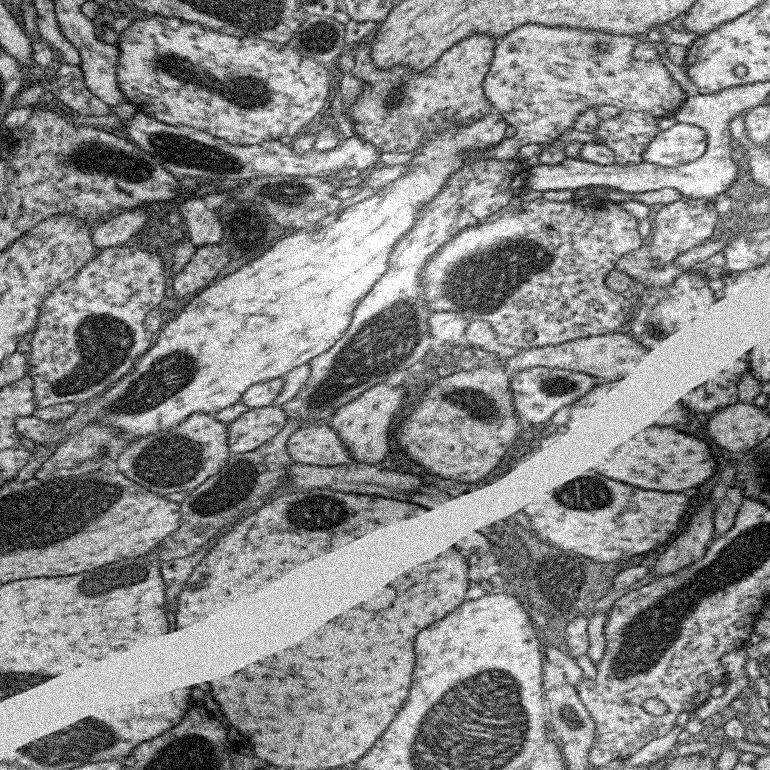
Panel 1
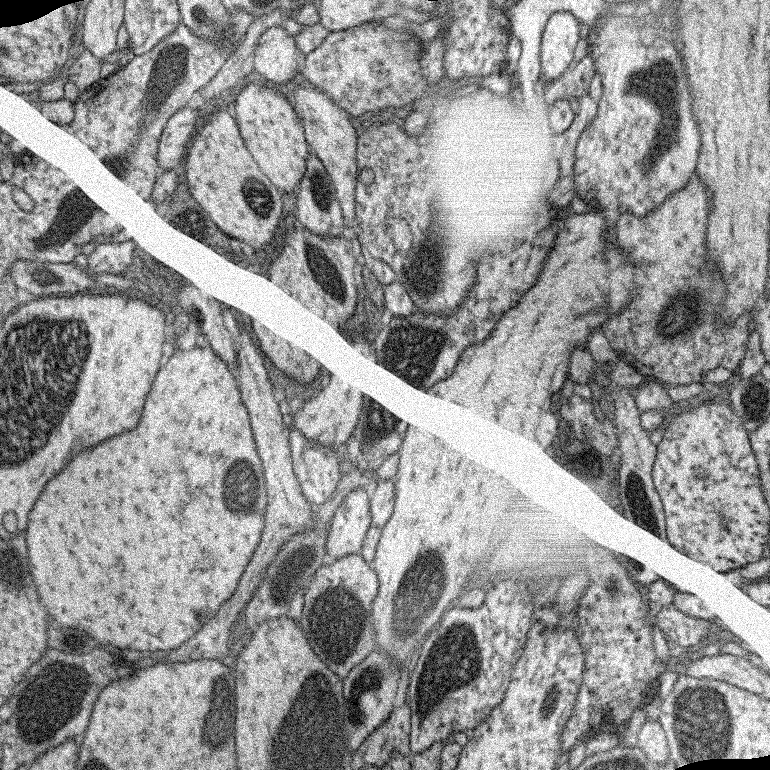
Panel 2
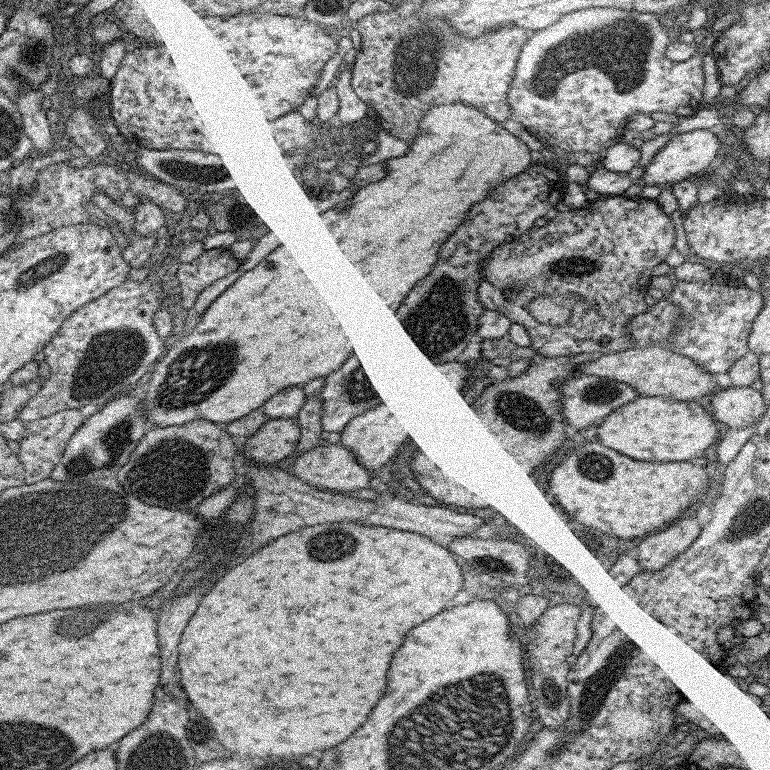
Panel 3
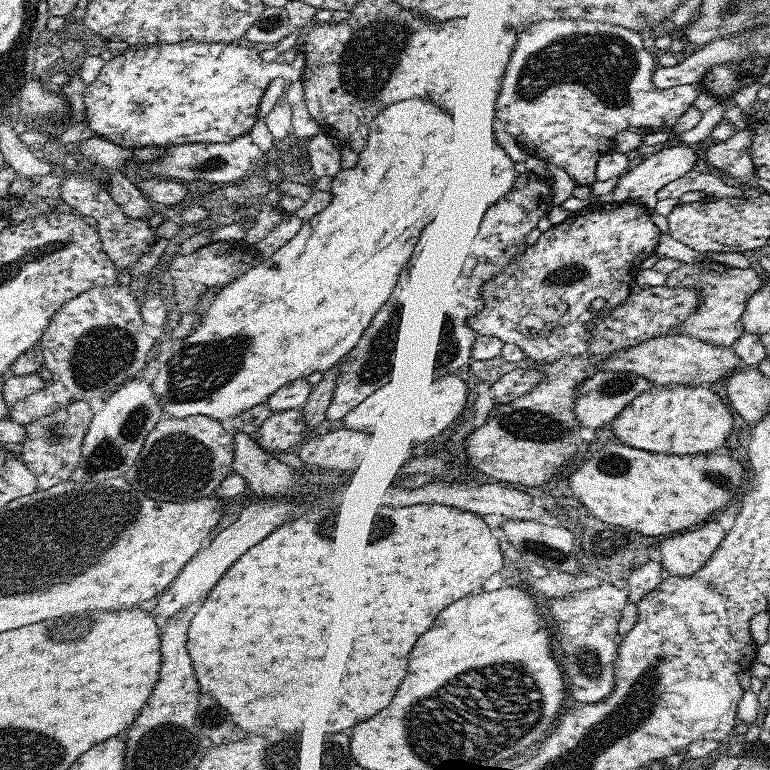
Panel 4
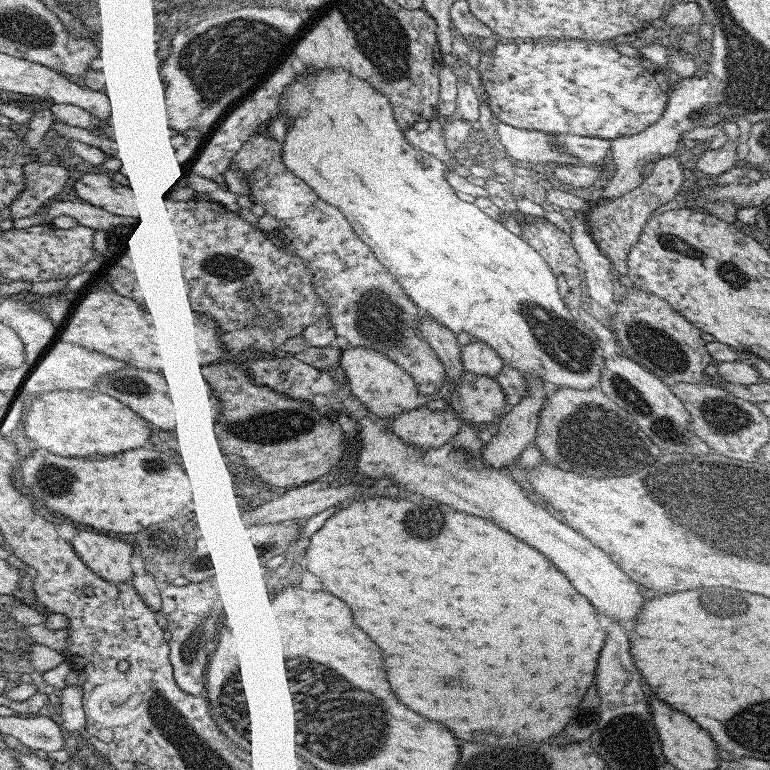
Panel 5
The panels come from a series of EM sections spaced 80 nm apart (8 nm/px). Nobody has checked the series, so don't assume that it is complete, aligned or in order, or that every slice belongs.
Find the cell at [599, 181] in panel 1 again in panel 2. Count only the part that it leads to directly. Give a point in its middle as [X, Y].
[528, 19]

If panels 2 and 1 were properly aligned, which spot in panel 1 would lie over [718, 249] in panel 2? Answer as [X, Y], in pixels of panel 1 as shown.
[441, 34]

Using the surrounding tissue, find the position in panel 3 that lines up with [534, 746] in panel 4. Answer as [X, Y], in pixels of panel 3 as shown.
[501, 763]

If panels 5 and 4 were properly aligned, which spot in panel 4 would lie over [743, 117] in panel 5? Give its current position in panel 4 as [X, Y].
[6, 127]

